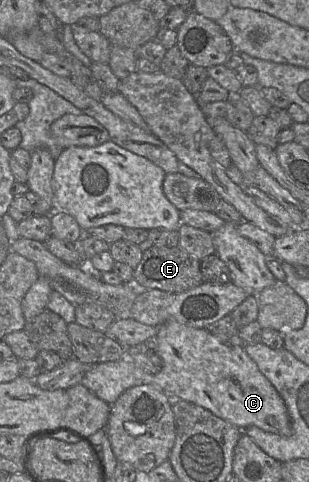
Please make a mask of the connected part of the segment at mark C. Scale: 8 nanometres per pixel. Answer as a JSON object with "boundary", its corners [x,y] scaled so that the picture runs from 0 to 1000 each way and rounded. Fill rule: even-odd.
{"boundary":[[[570,664],[515,676],[502,701],[528,757],[482,790],[550,824],[553,842],[595,830],[676,851],[780,892],[825,884],[906,905],[948,898],[919,830],[773,707],[722,705],[667,680],[605,676]]]}

